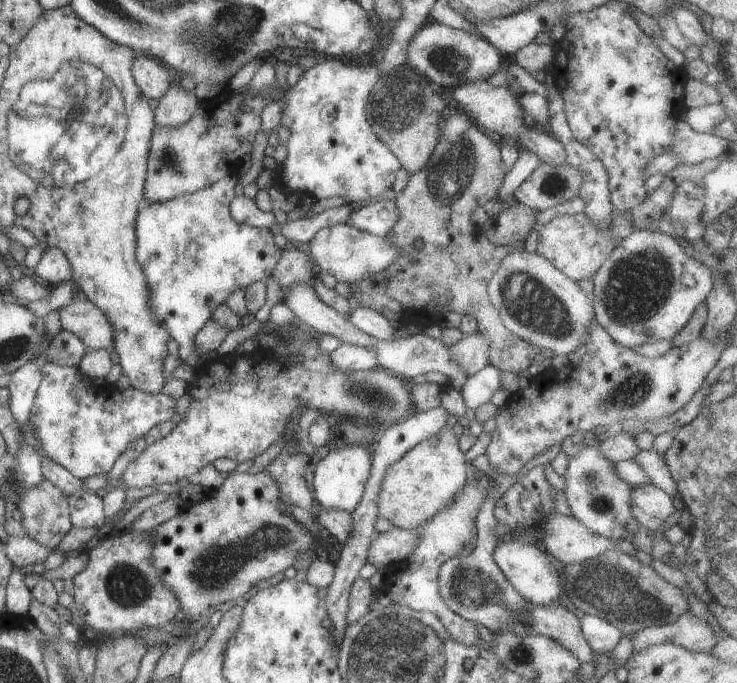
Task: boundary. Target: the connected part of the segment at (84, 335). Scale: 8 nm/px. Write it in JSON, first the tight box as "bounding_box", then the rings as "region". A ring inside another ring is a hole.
{"bounding_box":[57,298,113,350],"region":[[[73,298],[57,310],[60,328],[75,334],[88,350],[113,349],[113,328],[105,314],[87,300]]]}

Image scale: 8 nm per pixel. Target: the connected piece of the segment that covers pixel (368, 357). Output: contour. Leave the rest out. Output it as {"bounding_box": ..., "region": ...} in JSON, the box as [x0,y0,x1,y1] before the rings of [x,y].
{"bounding_box":[329,344,377,372],"region":[[[340,344],[329,353],[329,364],[335,370],[355,372],[377,367],[377,358],[371,350],[357,344]]]}

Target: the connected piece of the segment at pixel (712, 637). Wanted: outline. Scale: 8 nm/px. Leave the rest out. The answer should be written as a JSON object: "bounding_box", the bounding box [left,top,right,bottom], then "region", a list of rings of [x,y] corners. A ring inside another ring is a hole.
{"bounding_box":[631,611,718,653],"region":[[[686,611],[669,624],[649,625],[640,631],[631,633],[632,652],[639,652],[647,646],[663,643],[677,644],[685,650],[707,653],[718,637],[713,628],[703,618]]]}

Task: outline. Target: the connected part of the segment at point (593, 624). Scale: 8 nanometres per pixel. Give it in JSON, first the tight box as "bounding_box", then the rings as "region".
{"bounding_box":[579,614,622,654],"region":[[[580,614],[579,617],[585,642],[595,654],[605,654],[609,650],[612,651],[622,637],[617,628],[598,616]]]}

